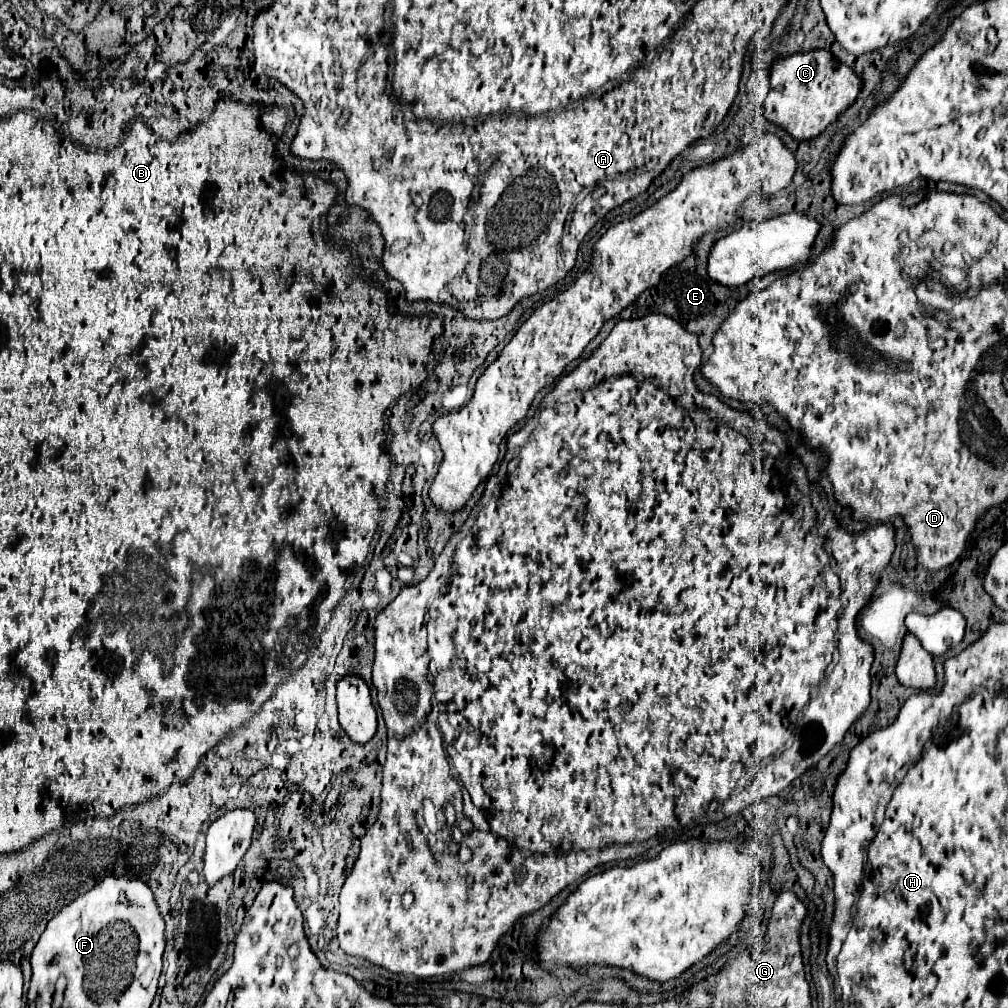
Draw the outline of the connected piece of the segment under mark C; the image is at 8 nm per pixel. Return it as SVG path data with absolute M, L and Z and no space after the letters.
M825 49L799 51L775 59L769 67L769 83L771 89L763 103L763 117L783 127L799 141L821 135L849 105L853 105L857 93L861 91L861 79Z

